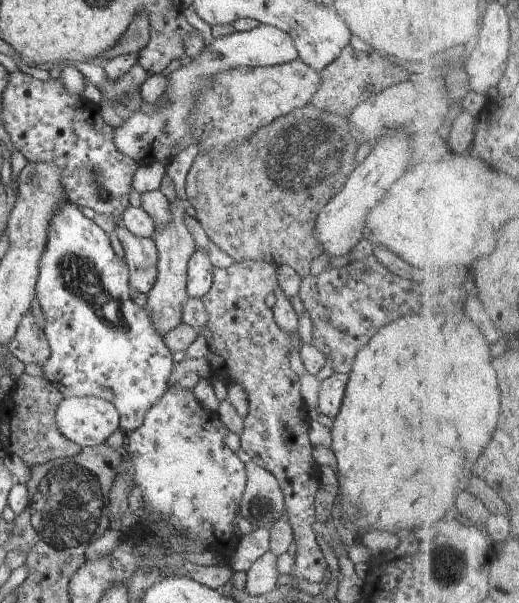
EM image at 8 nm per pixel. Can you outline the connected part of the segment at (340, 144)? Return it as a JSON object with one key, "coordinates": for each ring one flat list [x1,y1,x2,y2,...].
{"coordinates":[[311,103,276,118,251,137,237,140,236,150,228,154,200,152,187,174,192,186,196,184,199,195,188,203,196,209,195,217,208,238,236,263,247,259,264,260,277,266,289,264,302,279,310,275,310,262,325,252,316,238,317,218,327,202,341,191,349,170,353,169,358,143,348,130,345,118,324,112]]}

